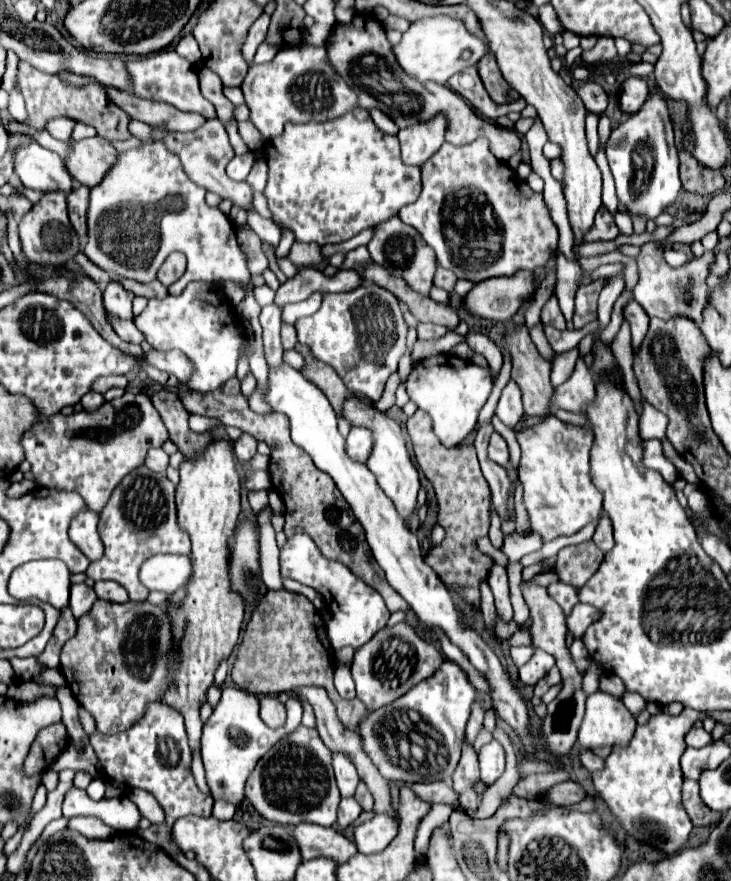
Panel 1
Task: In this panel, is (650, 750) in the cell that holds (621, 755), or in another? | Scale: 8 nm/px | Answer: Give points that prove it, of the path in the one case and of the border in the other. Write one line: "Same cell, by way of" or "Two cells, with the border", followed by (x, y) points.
Same cell, by way of (639, 763)

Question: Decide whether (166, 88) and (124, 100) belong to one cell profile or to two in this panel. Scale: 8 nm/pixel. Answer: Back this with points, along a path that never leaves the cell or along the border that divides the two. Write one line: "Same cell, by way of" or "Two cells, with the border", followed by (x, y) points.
Two cells, with the border (127, 91), (134, 96), (146, 100), (172, 105), (184, 112), (201, 114), (207, 121)

